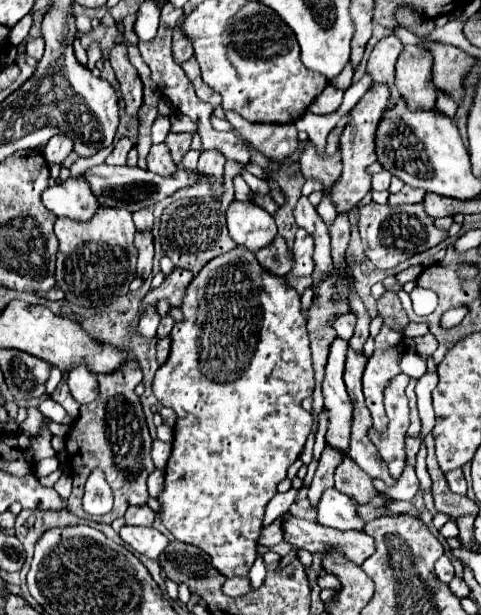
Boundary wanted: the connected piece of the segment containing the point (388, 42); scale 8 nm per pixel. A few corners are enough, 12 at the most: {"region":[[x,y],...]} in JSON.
{"region":[[398,36],[382,38],[368,60],[374,82],[390,86],[390,106],[400,92],[394,86],[396,60],[404,50]]}

